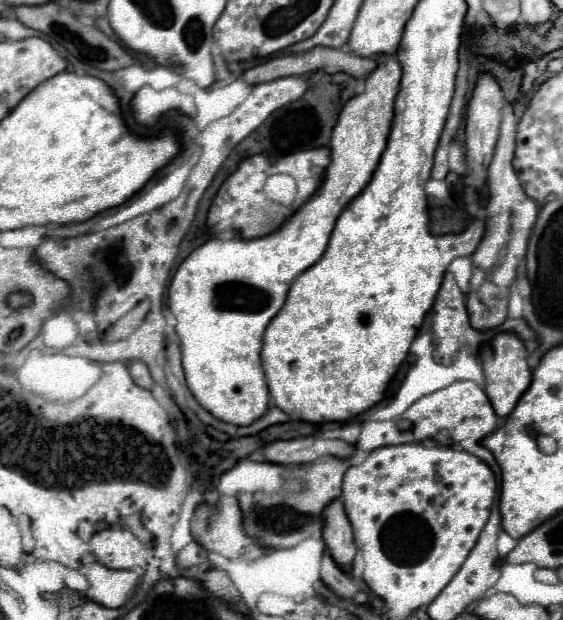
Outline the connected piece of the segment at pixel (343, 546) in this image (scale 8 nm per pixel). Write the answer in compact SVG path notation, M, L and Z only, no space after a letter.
M339 500L331 502L325 512L325 528L323 528L323 542L329 552L329 556L345 570L349 572L353 568L353 558L357 554L357 546L353 542L353 530L345 516L343 504Z

